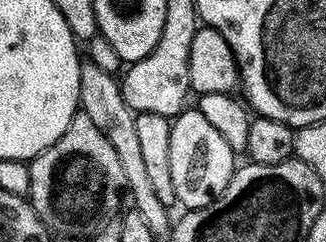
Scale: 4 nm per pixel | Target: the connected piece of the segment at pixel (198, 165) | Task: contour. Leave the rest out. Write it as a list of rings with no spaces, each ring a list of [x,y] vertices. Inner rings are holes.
[[[187,107],[179,116],[173,117],[170,133],[172,134],[172,146],[170,147],[170,157],[172,158],[172,186],[176,190],[176,201],[183,204],[183,209],[193,210],[203,208],[212,203],[228,186],[228,182],[233,178],[236,171],[235,152],[220,138],[220,133],[208,123],[208,118],[200,114],[197,107]]]

